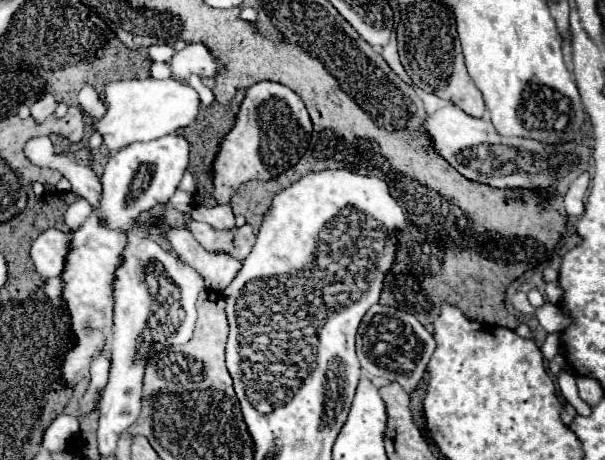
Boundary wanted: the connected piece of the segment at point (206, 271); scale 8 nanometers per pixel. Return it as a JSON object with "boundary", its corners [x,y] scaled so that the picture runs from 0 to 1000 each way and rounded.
{"boundary":[[[283,498],[276,502],[276,520],[293,554],[339,607],[342,628],[369,633],[398,585],[395,563],[372,546],[342,546],[309,498]]]}

